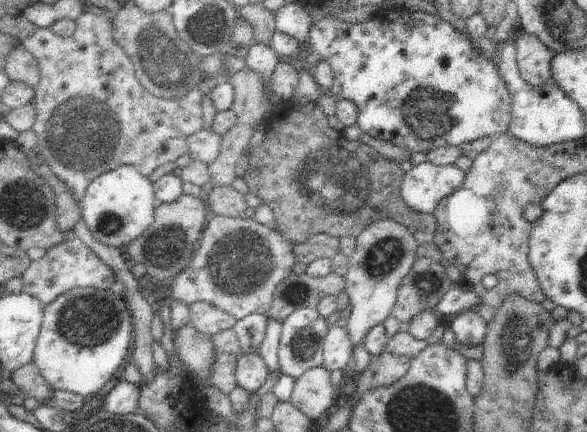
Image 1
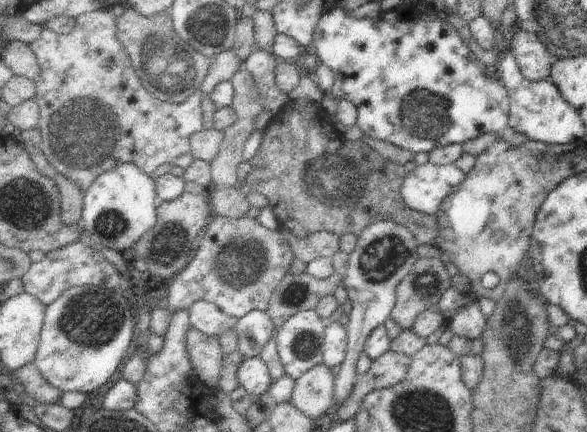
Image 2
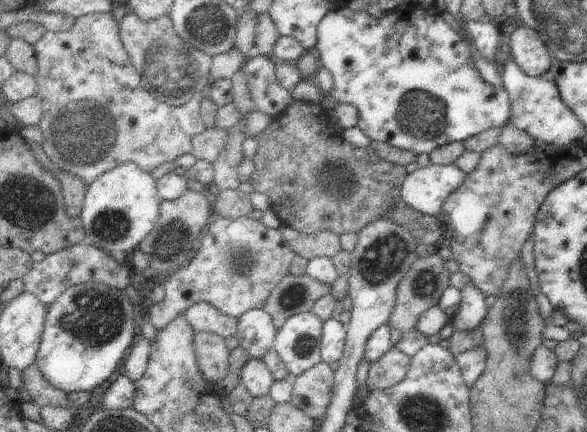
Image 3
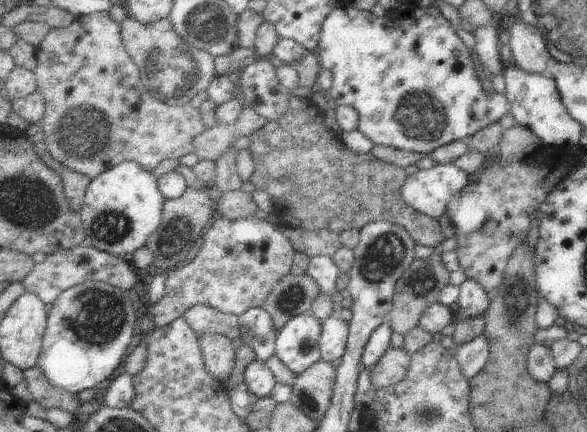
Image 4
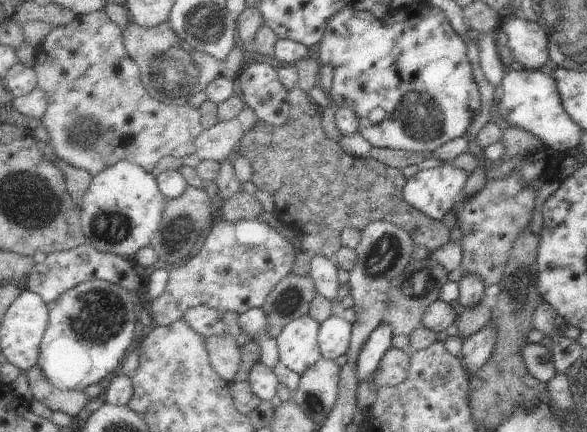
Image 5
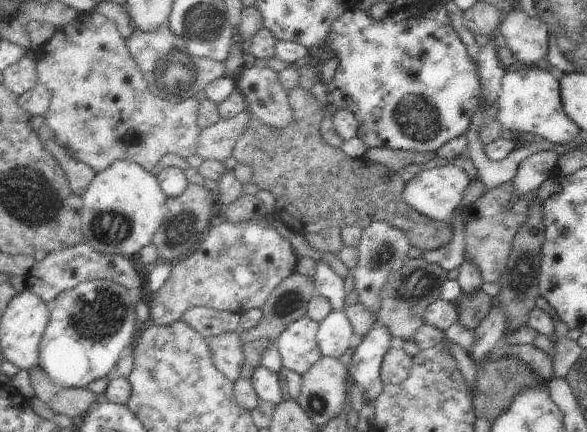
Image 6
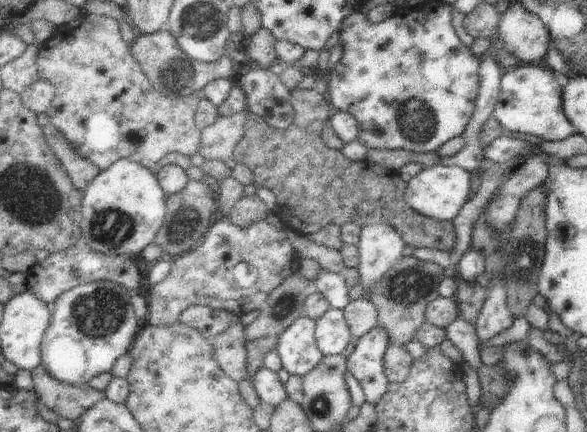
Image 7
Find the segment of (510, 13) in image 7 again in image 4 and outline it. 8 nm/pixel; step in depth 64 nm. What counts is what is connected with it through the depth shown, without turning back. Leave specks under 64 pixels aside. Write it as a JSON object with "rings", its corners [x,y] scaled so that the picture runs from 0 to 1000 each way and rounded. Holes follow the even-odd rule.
{"rings":[[[888,46],[865,72],[877,148],[896,167],[923,171],[939,125],[922,69]]]}

